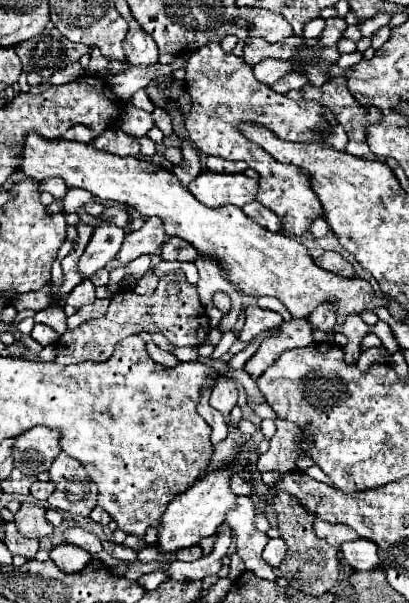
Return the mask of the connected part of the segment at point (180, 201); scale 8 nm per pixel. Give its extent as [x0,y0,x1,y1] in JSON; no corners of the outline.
[19,132,385,324]

